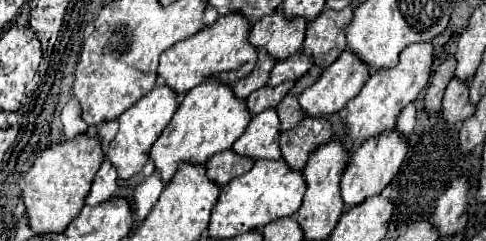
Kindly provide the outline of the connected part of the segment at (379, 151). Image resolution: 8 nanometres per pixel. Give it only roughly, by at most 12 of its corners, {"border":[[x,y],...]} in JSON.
{"border":[[400,132],[352,152],[342,176],[348,206],[380,194],[408,154]]}

